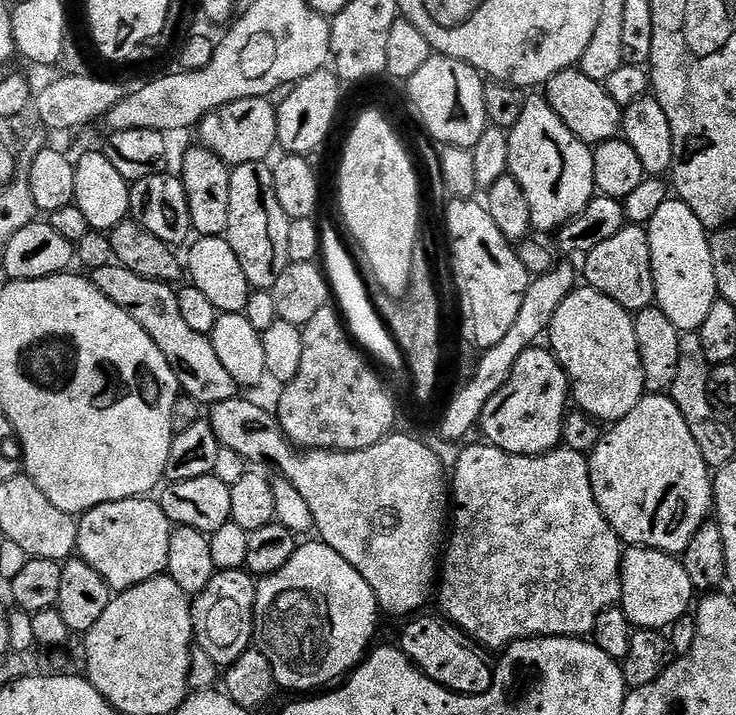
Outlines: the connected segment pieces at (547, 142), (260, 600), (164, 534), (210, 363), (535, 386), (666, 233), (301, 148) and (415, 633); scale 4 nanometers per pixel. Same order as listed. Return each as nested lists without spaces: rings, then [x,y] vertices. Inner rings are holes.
[[[529,95],[522,106],[518,122],[508,132],[510,158],[508,170],[522,186],[526,202],[530,202],[530,218],[538,233],[552,232],[569,224],[597,195],[594,182],[593,149],[584,144],[554,114],[543,95]]]
[[[301,543],[282,570],[263,577],[257,583],[256,605],[252,611],[255,648],[266,654],[266,662],[270,662],[276,681],[283,687],[285,684],[292,692],[300,692],[296,694],[308,694],[347,677],[371,647],[380,615],[374,590],[370,590],[362,574],[328,544],[315,543]]]
[[[152,498],[119,500],[94,506],[79,517],[76,529],[76,552],[107,582],[113,593],[119,594],[167,573],[170,558],[170,534],[173,523],[168,513]]]
[[[115,262],[94,269],[90,272],[92,284],[110,298],[118,306],[122,306],[154,338],[154,346],[162,350],[166,362],[170,362],[170,370],[174,370],[183,395],[194,398],[201,406],[211,406],[218,402],[235,400],[238,386],[230,373],[222,366],[218,354],[214,354],[211,339],[202,334],[190,332],[187,322],[182,322],[182,313],[178,307],[177,289],[171,284],[163,284],[160,280],[142,278],[134,274],[134,270],[126,270]]]
[[[544,346],[527,348],[522,358],[514,362],[514,370],[510,370],[506,386],[502,386],[502,390],[498,390],[498,394],[494,394],[490,402],[486,402],[486,410],[482,410],[480,415],[478,428],[479,431],[484,431],[483,439],[510,454],[540,456],[552,448],[561,447],[564,438],[564,418],[570,411],[570,381],[554,353],[547,347],[540,347]]]
[[[670,198],[666,202],[662,202],[658,214],[654,214],[654,218],[647,224],[648,241],[650,242],[650,262],[652,263],[652,273],[654,274],[654,286],[656,287],[655,307],[662,310],[662,314],[666,314],[666,318],[670,318],[670,322],[674,322],[674,326],[681,332],[699,332],[702,322],[706,322],[706,314],[710,314],[710,306],[714,306],[714,302],[718,299],[716,291],[716,279],[714,278],[714,262],[710,254],[709,229],[702,226],[702,222],[698,222],[698,214],[694,214],[694,210],[690,210],[690,206],[686,206],[678,198]]]
[[[332,70],[315,72],[305,80],[291,85],[287,93],[289,96],[284,101],[279,101],[276,109],[278,118],[276,143],[281,149],[284,148],[285,153],[308,156],[315,148],[323,146],[324,139],[327,138],[328,131],[331,130],[332,123],[336,120],[336,111],[340,108],[340,87],[342,87],[342,81]]]
[[[424,616],[421,620],[410,621],[400,636],[399,647],[434,684],[440,684],[449,692],[461,692],[464,696],[486,694],[492,689],[493,665],[491,663],[488,665],[475,652],[477,649],[467,639],[461,638],[443,619],[440,620],[435,620],[432,616]]]

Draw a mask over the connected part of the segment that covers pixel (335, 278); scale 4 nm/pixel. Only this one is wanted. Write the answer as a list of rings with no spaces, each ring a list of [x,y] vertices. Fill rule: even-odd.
[[[336,236],[323,237],[322,268],[327,275],[331,295],[338,305],[338,311],[343,316],[348,331],[352,333],[353,340],[385,373],[393,372],[394,375],[403,377],[406,372],[404,354],[400,351],[396,339],[392,337],[392,331],[384,323],[383,315],[372,305],[372,296],[368,293],[351,254],[344,249],[343,242]]]

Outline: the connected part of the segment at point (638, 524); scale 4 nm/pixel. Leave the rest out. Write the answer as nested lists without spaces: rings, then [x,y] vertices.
[[[646,394],[626,418],[615,421],[609,428],[612,429],[601,435],[588,456],[590,486],[606,522],[610,522],[625,545],[683,554],[686,546],[690,546],[690,538],[713,515],[714,476],[702,458],[702,450],[698,450],[698,442],[694,442],[694,434],[690,434],[690,426],[686,426],[686,418],[682,418],[682,410],[678,410],[671,395]]]

